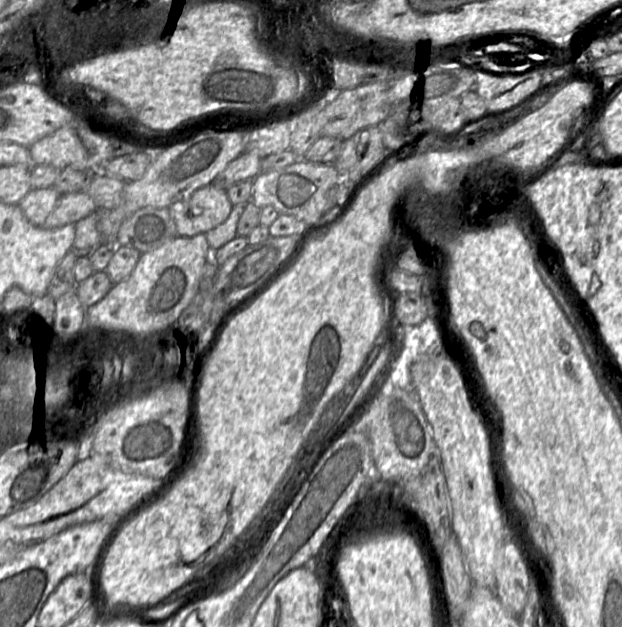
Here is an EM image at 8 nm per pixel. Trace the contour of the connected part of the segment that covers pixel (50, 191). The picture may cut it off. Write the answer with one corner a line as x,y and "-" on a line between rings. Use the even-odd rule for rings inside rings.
53,187
31,189
18,206
31,224
42,226
60,197

